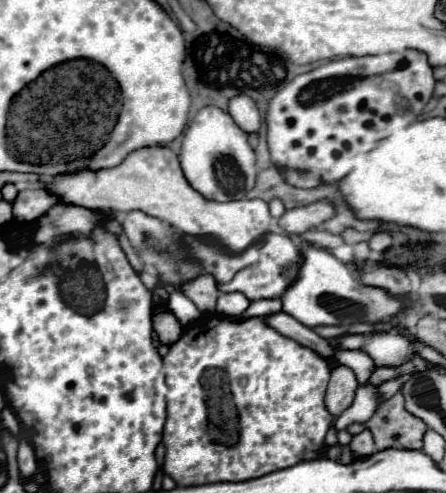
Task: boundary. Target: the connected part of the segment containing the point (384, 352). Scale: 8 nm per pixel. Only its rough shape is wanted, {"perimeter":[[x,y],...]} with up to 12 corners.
{"perimeter":[[400,334],[338,338],[340,348],[364,350],[376,366],[398,366],[414,352]]}

